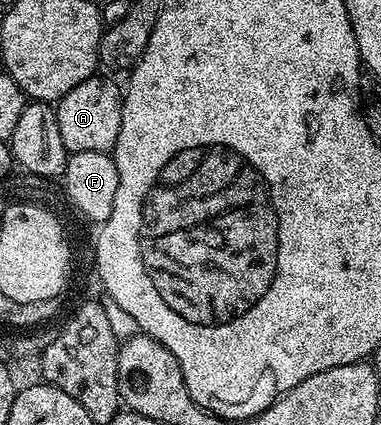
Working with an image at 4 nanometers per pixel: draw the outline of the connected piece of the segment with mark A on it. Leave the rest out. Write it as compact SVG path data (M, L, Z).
M102 75L85 79L85 83L77 83L77 87L73 87L73 91L66 93L55 105L57 127L61 127L61 139L65 142L68 154L81 151L111 153L121 131L122 110L121 89L113 82L106 81Z

